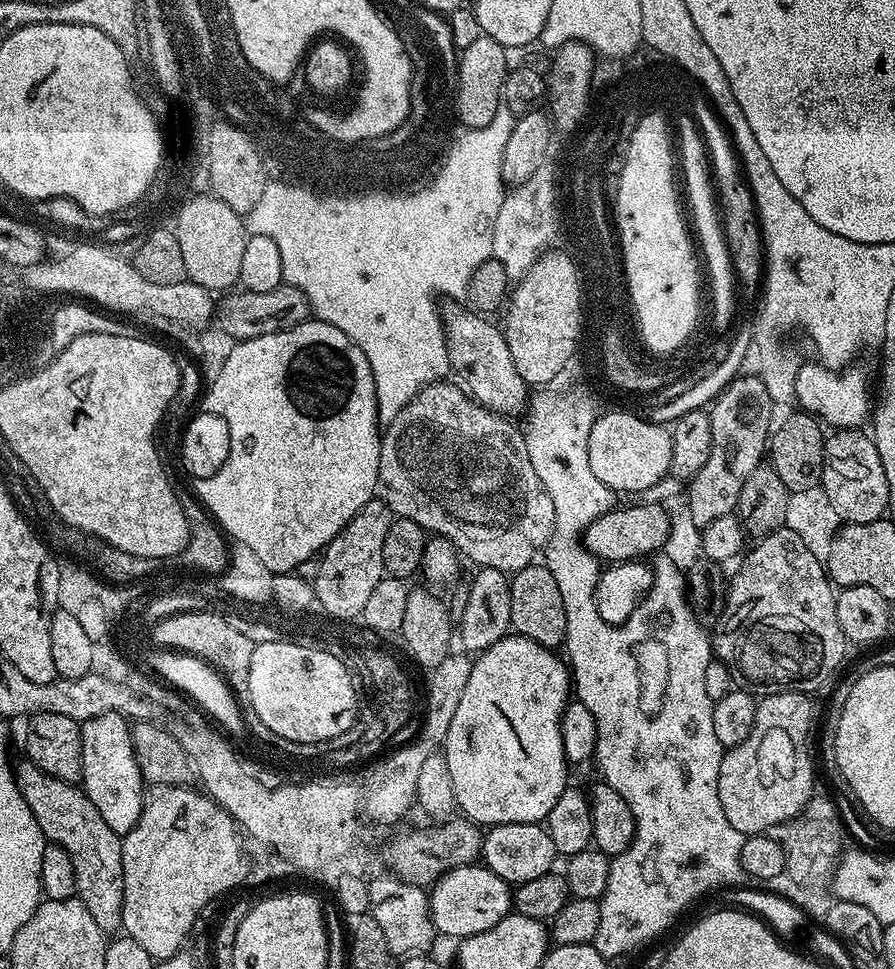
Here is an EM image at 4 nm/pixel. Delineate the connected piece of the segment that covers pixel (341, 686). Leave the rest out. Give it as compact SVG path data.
M288 638L256 644L250 658L248 702L254 706L254 714L258 714L269 732L292 739L302 746L320 746L325 742L339 741L358 720L358 711L352 706L352 684L348 684L344 668L336 660L321 658L320 652L304 652L304 647L292 644Z

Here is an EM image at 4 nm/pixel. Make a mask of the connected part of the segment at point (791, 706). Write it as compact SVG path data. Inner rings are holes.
M774 692L756 705L754 726L746 740L725 751L718 770L718 798L726 819L744 837L767 833L770 826L799 816L814 795L808 731L812 704L803 692Z

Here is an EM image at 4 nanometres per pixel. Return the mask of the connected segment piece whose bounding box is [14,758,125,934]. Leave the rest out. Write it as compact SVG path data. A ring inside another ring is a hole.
M27 758L15 761L16 785L30 806L30 814L38 822L45 841L62 846L74 862L76 896L90 910L94 922L106 934L116 934L124 927L122 922L122 898L125 894L125 876L122 874L123 839L106 826L102 814L98 814L94 802L84 793L83 787L62 782L46 774Z

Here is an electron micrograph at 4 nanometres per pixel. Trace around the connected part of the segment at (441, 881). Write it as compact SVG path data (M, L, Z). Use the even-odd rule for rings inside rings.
M480 862L463 864L442 874L428 892L428 905L437 933L441 937L463 938L482 934L482 930L490 930L490 926L498 926L498 922L513 911L512 893L513 889L505 880Z

